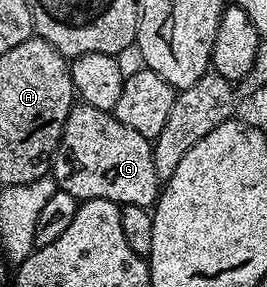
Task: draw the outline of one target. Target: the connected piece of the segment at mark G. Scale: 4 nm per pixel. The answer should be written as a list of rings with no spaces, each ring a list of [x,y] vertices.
[[[77,102],[62,129],[60,147],[52,161],[51,176],[59,190],[70,193],[77,201],[105,199],[117,205],[138,205],[151,208],[160,197],[162,181],[154,169],[153,140],[142,137],[130,125],[122,125],[111,111],[94,109],[94,105]]]

